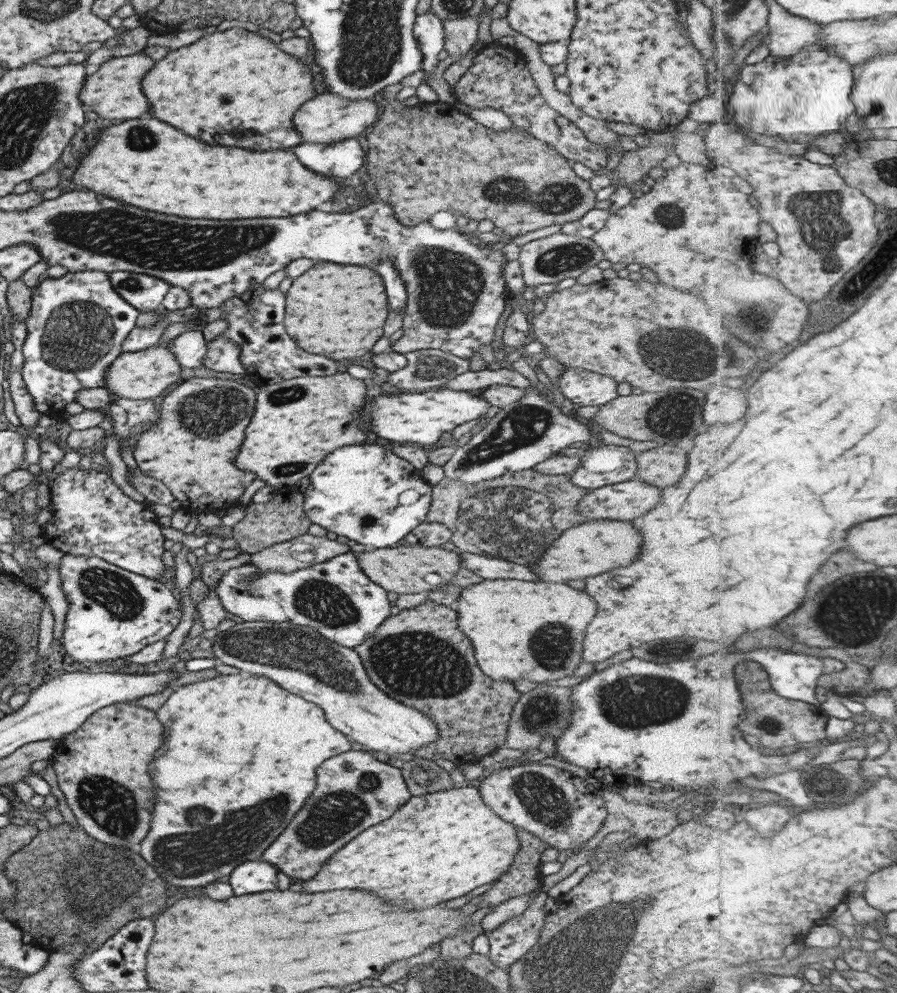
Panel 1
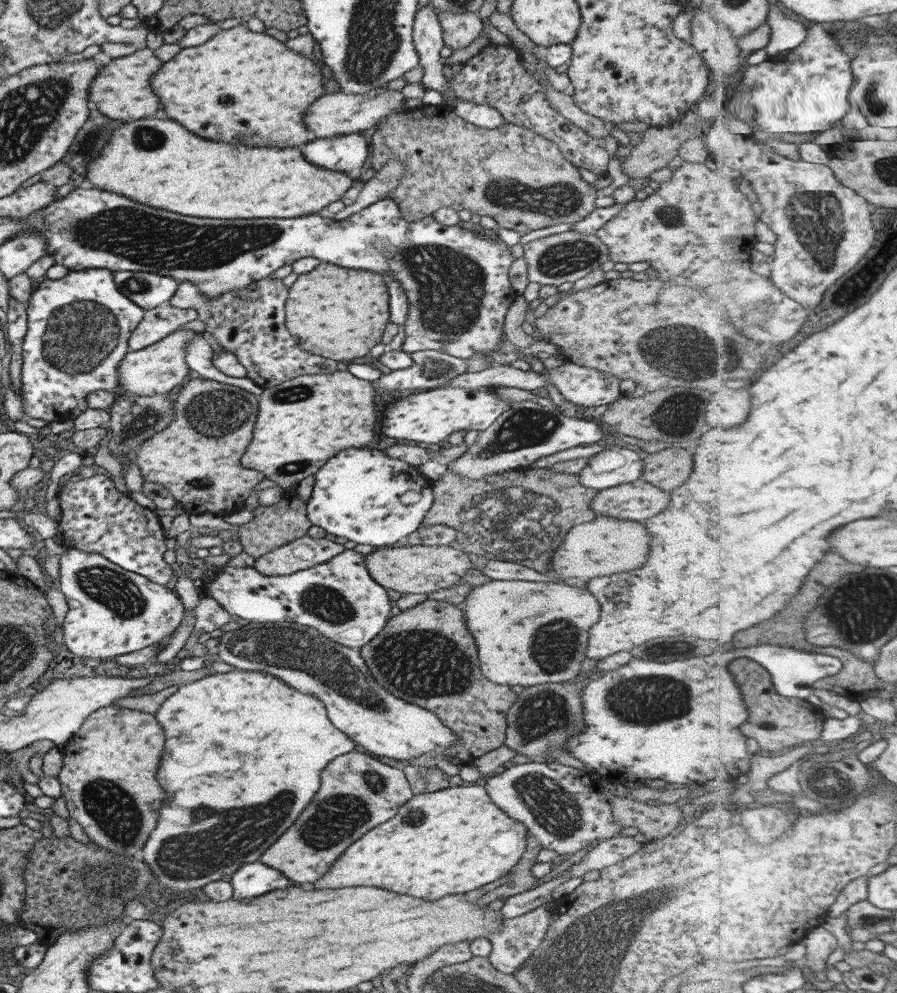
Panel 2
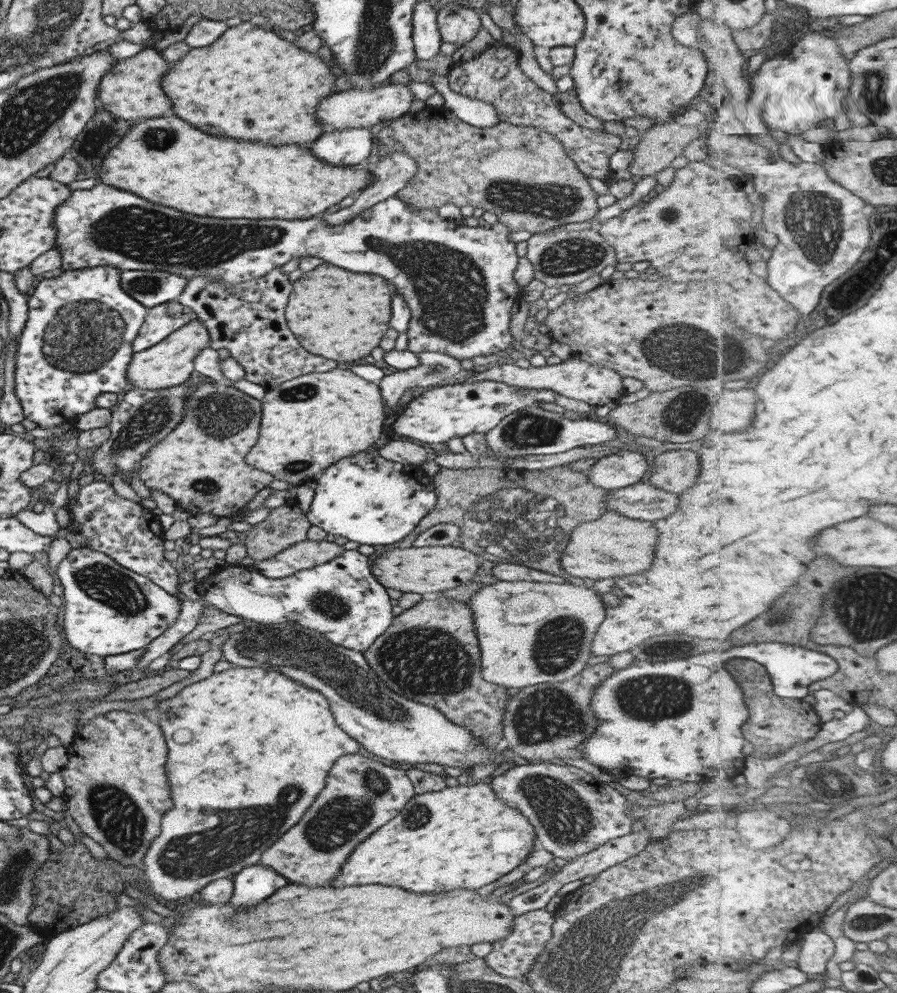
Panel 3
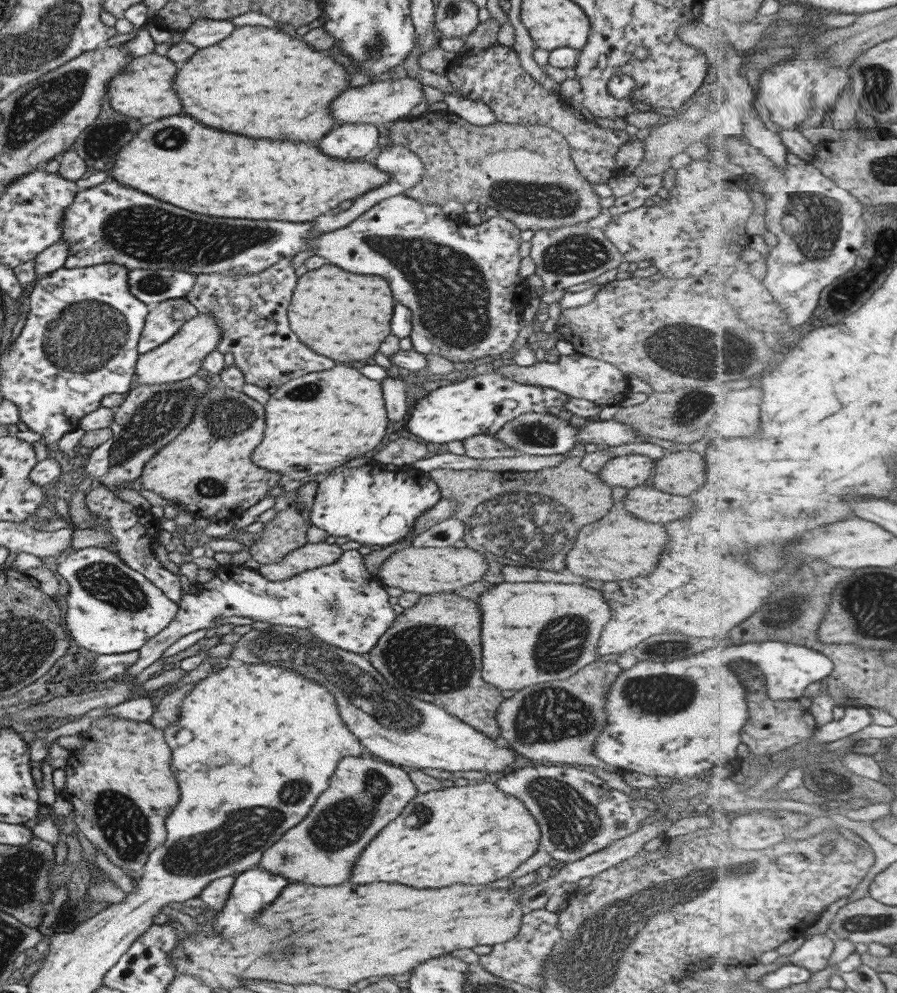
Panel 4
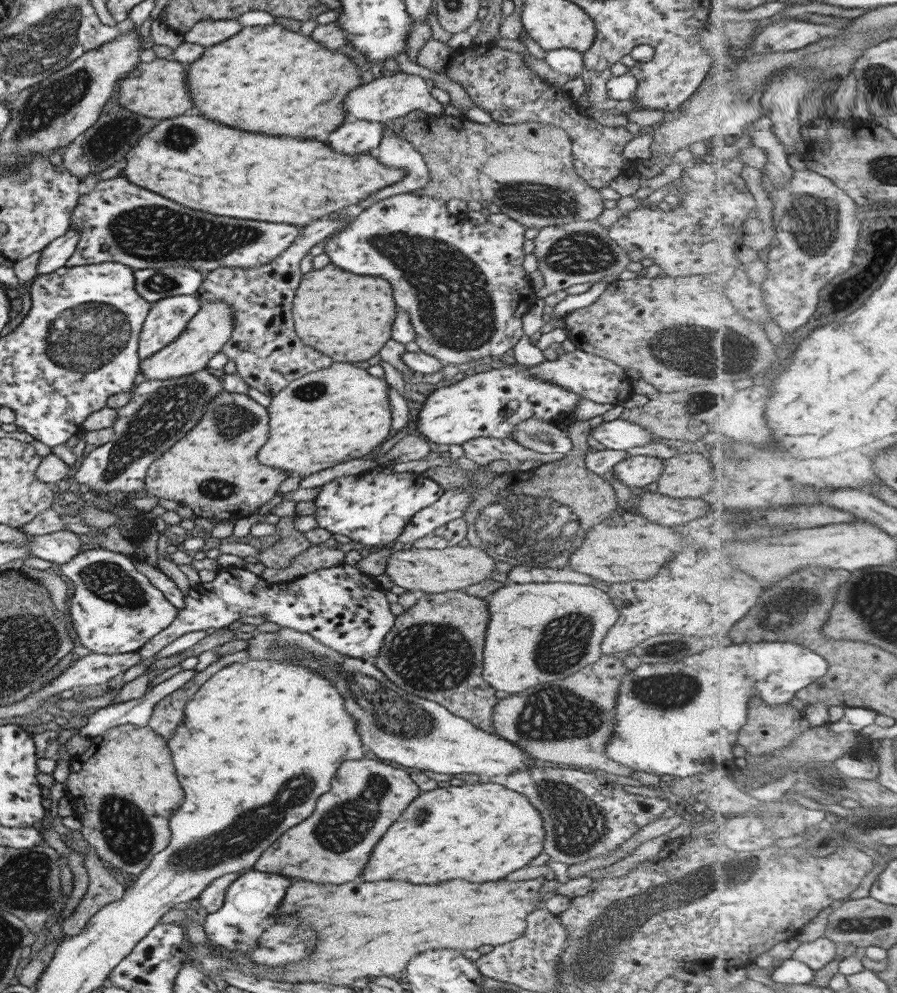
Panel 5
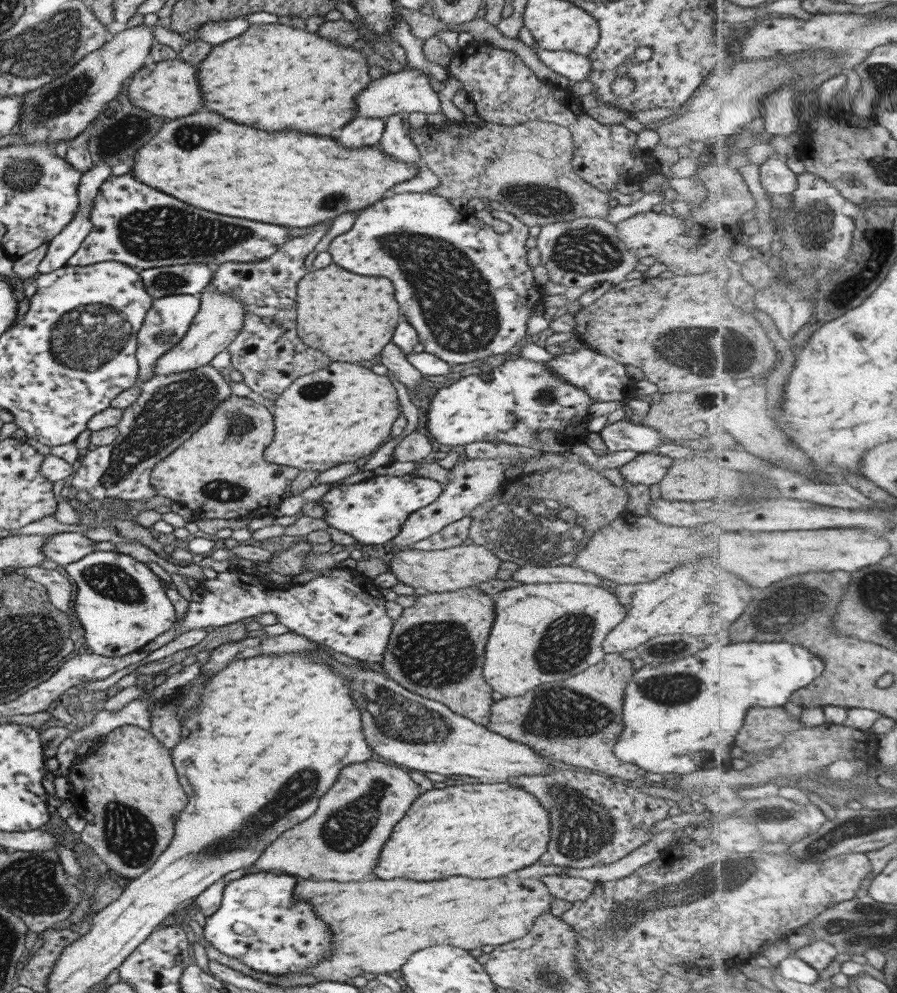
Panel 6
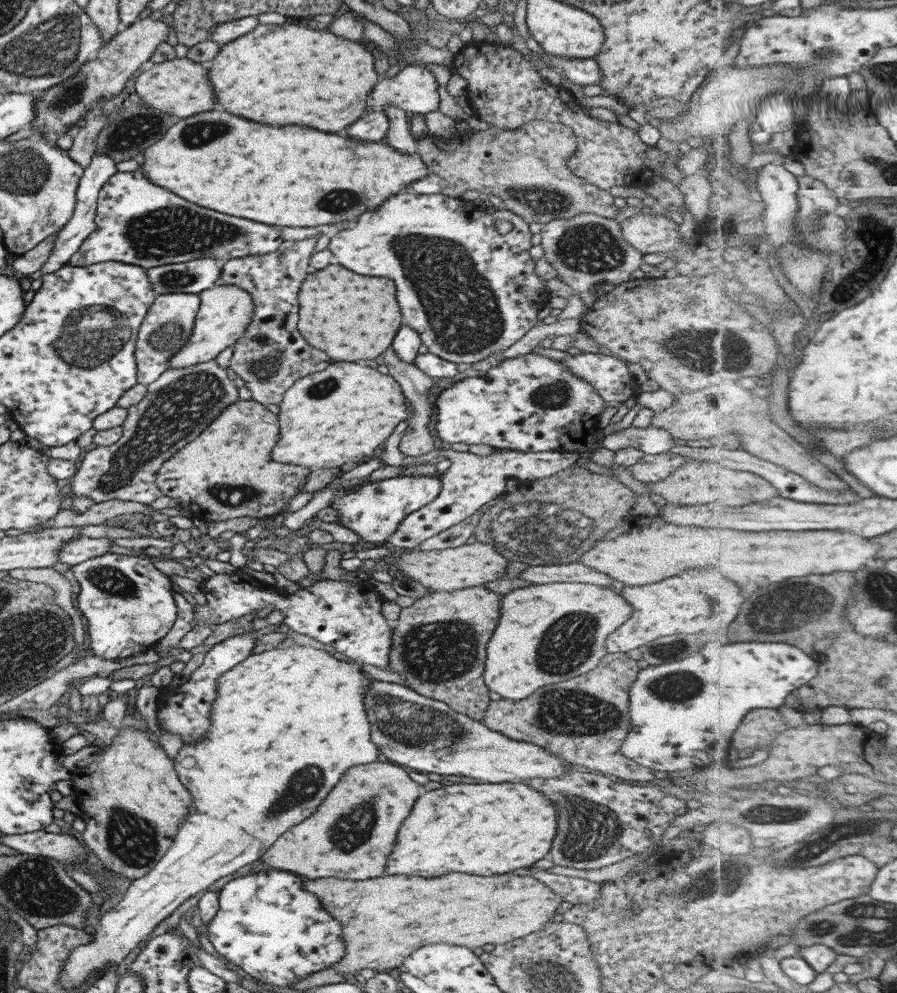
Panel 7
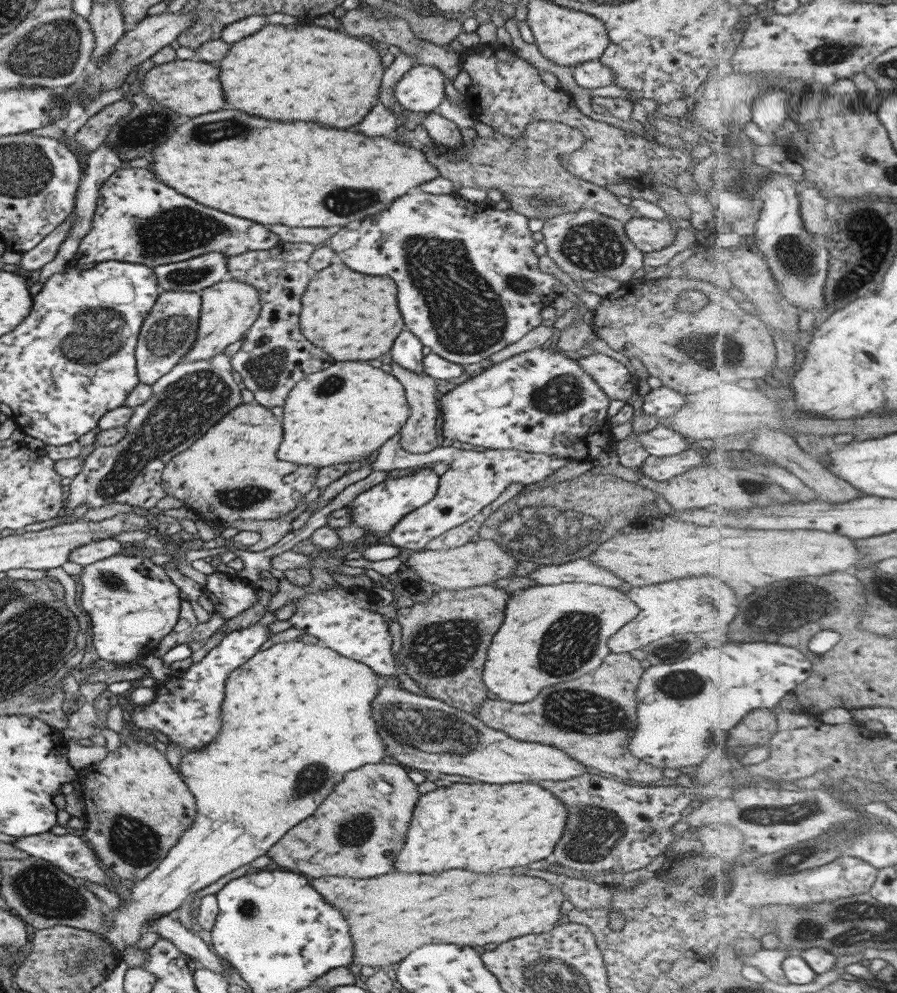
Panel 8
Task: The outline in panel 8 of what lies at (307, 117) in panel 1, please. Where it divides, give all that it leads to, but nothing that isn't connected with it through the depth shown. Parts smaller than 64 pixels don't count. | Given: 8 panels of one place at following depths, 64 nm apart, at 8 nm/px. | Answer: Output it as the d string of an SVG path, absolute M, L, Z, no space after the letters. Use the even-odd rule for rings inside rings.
M414 66L396 83L394 98L408 111L437 112L445 96L444 77L434 66Z

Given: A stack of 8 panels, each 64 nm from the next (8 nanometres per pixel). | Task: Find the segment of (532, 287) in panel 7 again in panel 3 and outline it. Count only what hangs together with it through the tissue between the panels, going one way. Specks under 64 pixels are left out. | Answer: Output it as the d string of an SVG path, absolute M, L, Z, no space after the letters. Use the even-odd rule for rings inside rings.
M98 182L91 189L74 190L70 193L70 198L65 200L62 205L55 208L55 215L53 216L54 228L56 229L55 248L60 251L62 255L61 269L79 270L94 268L96 266L110 266L120 271L128 270L148 270L148 271L162 271L170 274L180 275L189 280L194 277L210 277L214 281L220 281L220 284L226 285L240 285L240 283L248 282L252 278L264 277L270 271L280 268L291 260L302 259L303 257L314 257L324 260L326 263L340 266L344 270L352 270L352 272L368 272L368 274L378 274L386 280L390 280L396 290L404 296L404 302L410 306L411 320L408 324L408 344L407 349L416 354L420 352L441 352L457 358L458 360L472 359L474 356L484 356L486 354L502 355L504 350L514 344L514 338L510 333L510 320L512 320L511 308L523 299L523 291L520 290L518 284L514 280L514 273L518 267L519 257L517 256L515 245L516 243L508 239L508 232L510 230L505 224L497 222L495 225L486 227L468 227L461 223L452 221L445 221L438 215L438 208L429 208L428 210L412 210L407 204L398 197L390 197L383 201L377 202L374 206L367 208L352 220L339 224L338 226L328 226L321 216L310 217L307 219L260 219L260 220L242 220L242 219L226 219L220 218L206 218L206 216L190 216L172 208L164 208L158 204L152 204L148 200L142 200L134 194L128 194L124 190L112 188L107 184Z

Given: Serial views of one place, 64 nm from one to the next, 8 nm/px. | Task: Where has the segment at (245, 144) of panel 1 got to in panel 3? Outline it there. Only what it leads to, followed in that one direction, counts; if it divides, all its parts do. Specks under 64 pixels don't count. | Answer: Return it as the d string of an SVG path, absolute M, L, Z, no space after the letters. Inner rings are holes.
M246 19L245 22L237 26L228 27L228 30L224 32L224 34L222 34L216 42L213 42L208 46L190 49L184 58L180 58L180 60L172 63L174 66L172 66L170 70L168 70L168 64L170 63L163 58L158 50L152 47L146 48L130 58L125 58L118 61L100 79L97 90L97 100L99 105L103 106L103 108L105 108L112 116L117 116L118 118L134 122L144 120L144 118L158 118L158 116L162 116L164 112L168 112L168 110L176 108L174 112L176 112L176 116L178 116L178 118L186 120L188 124L196 126L198 130L202 130L202 132L206 132L206 134L226 136L226 138L238 138L238 140L258 140L258 142L264 142L264 144L303 145L300 144L300 142L308 142L308 144L311 144L320 134L324 133L323 128L321 128L321 124L316 122L316 106L320 104L320 100L328 98L328 94L332 94L332 92L334 92L334 82L336 82L336 76L330 72L330 68L328 68L328 64L326 64L326 62L322 62L322 60L320 60L320 58L316 58L316 56L310 56L310 54L308 54L308 52L304 52L304 50L294 48L290 42L282 40L282 37L276 35L276 33L272 33L272 31L266 31L266 29L263 29L263 26L254 26L251 19Z

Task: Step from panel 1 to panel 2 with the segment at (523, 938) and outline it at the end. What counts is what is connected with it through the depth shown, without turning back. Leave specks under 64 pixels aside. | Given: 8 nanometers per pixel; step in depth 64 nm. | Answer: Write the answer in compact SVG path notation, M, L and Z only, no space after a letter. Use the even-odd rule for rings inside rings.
M542 904L522 916L504 919L499 929L487 936L491 942L491 953L487 957L491 965L506 974L512 975L514 971L517 971L542 944L551 921L551 913L552 911Z

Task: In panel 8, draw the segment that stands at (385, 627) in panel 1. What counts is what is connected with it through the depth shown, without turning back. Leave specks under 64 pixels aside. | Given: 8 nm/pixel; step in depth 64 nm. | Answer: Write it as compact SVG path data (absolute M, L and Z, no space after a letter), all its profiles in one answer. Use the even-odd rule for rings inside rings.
M493 584L482 585L470 587L467 589L460 590L438 590L436 591L426 602L417 602L408 608L398 608L397 609L397 621L402 627L400 636L401 648L398 654L395 655L395 663L402 664L401 671L406 672L416 684L419 685L424 692L426 692L427 697L432 697L442 702L446 702L449 705L452 705L458 710L464 712L473 713L478 716L477 710L481 707L481 704L487 699L486 694L488 694L487 686L483 681L483 668L487 659L487 650L490 646L493 636L497 633L497 630L500 628L500 625L503 623L505 617L505 606L508 598L510 598L510 593L506 593L504 589L499 589Z

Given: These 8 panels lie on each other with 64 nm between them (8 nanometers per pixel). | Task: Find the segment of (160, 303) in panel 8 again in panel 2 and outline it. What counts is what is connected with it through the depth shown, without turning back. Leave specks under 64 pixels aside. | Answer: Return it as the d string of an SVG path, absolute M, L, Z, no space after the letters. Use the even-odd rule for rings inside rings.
M169 302L162 303L154 309L145 309L145 312L144 319L128 339L129 351L155 345L174 333L181 325L197 319L196 310L174 308Z

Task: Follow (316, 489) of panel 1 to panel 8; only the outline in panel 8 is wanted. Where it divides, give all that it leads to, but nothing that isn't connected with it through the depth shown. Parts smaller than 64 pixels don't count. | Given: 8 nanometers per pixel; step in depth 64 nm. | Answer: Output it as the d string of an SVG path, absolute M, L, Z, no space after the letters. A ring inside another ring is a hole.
M423 467L422 470L404 477L388 477L384 482L371 486L368 490L357 494L348 504L354 526L366 528L368 533L378 537L386 537L409 512L424 506L436 496L439 487L439 476L432 468Z

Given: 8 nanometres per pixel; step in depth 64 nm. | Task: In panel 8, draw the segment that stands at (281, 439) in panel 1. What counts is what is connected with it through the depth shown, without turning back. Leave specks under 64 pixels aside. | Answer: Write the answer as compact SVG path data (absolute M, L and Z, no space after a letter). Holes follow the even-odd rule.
M340 361L326 370L305 376L290 390L283 406L284 438L276 456L286 462L318 468L348 463L358 466L366 456L390 440L408 420L410 409L402 386L392 374L384 374L380 368L364 362Z

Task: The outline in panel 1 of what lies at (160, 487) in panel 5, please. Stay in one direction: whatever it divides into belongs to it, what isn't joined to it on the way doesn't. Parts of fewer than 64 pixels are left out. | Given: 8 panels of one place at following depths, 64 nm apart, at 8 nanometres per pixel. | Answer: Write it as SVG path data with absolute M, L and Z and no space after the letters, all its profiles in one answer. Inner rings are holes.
M197 375L176 384L162 400L160 422L144 431L134 444L133 456L139 469L148 476L163 482L180 500L180 510L189 515L206 511L218 511L238 504L238 498L254 480L255 474L248 474L234 466L234 458L244 440L244 428L254 414L257 394L241 381L204 377Z

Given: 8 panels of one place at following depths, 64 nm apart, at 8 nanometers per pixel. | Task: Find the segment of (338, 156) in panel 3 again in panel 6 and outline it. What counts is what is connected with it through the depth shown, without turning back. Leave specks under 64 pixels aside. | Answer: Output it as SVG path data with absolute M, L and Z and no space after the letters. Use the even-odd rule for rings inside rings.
M354 116L356 120L346 124L338 136L334 136L346 148L362 148L377 146L385 129L382 118L364 118Z

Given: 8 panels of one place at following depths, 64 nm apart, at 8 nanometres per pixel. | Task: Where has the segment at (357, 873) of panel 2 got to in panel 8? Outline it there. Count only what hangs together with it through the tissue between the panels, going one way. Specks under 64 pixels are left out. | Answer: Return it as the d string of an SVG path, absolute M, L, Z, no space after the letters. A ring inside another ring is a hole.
M476 781L473 784L447 784L420 796L405 834L404 846L394 859L394 871L432 874L450 868L464 868L472 872L498 872L526 866L543 858L551 859L567 819L568 809L564 803L537 783L488 785Z

